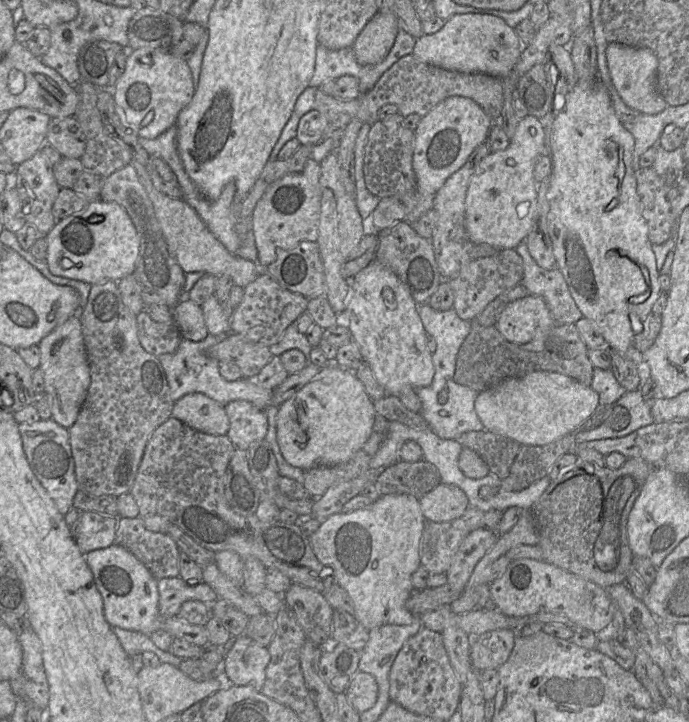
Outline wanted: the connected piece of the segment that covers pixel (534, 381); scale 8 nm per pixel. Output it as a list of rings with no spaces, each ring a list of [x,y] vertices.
[[[534,371],[522,378],[508,378],[480,392],[474,409],[484,429],[518,442],[521,446],[543,446],[571,433],[599,406],[599,395],[569,376]]]

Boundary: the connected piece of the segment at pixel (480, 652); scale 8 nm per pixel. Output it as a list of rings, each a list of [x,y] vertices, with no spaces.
[[[497,629],[478,636],[471,636],[470,657],[478,671],[498,669],[504,664],[514,647],[517,632]]]

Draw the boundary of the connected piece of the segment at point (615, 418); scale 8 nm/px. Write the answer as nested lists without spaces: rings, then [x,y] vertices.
[[[637,389],[626,391],[614,403],[604,405],[607,410],[601,425],[589,431],[578,432],[575,437],[576,446],[582,442],[622,438],[654,423],[647,398]]]

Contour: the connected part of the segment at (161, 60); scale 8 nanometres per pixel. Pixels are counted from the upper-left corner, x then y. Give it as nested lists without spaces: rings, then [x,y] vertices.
[[[151,48],[129,51],[123,74],[113,88],[110,88],[116,105],[121,109],[124,120],[138,137],[154,139],[176,124],[180,112],[191,102],[195,87],[188,62],[166,52]]]

